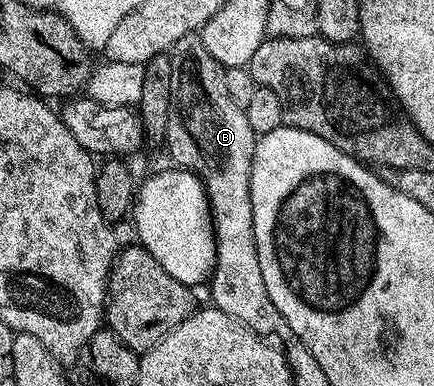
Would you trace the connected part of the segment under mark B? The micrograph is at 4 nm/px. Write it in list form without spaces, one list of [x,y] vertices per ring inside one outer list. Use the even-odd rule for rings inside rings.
[[[196,33],[183,36],[173,45],[169,63],[171,112],[167,116],[163,145],[169,149],[174,167],[189,170],[201,179],[209,198],[213,233],[217,235],[217,263],[209,282],[212,305],[250,328],[278,325],[281,313],[271,304],[271,296],[267,296],[263,272],[259,272],[257,238],[253,235],[249,181],[257,138],[251,124],[247,124],[244,109],[233,102],[231,93],[227,92],[226,67],[218,64],[215,56],[203,48]]]

